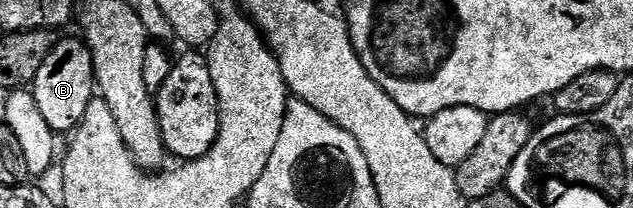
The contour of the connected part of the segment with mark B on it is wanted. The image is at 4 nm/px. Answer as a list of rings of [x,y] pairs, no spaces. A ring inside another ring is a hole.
[[[59,39],[52,54],[44,58],[44,66],[40,66],[40,74],[36,74],[32,91],[36,106],[40,106],[40,114],[44,114],[44,122],[48,122],[50,129],[56,134],[73,133],[84,118],[84,110],[88,110],[88,102],[96,96],[90,49],[81,39]]]

